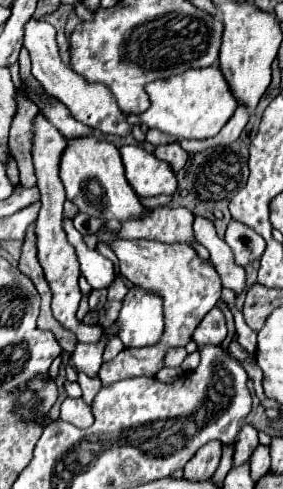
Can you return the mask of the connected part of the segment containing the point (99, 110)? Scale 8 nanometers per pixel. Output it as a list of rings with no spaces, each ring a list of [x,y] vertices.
[[[29,19],[25,23],[23,45],[31,55],[31,65],[33,65],[31,73],[33,73],[33,77],[45,87],[47,93],[51,93],[59,101],[63,101],[69,107],[69,111],[73,113],[75,119],[79,119],[81,123],[89,125],[91,129],[99,129],[103,133],[111,133],[111,135],[129,135],[131,133],[131,125],[125,121],[121,109],[117,107],[115,97],[111,95],[111,91],[107,91],[107,87],[103,87],[99,83],[95,83],[95,85],[87,83],[81,75],[71,71],[61,61],[53,25],[49,25],[45,21],[39,21],[39,19]]]

